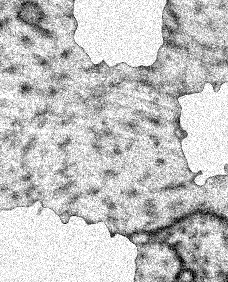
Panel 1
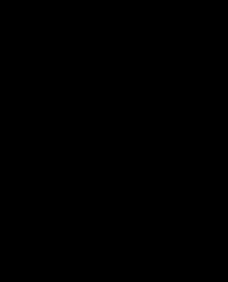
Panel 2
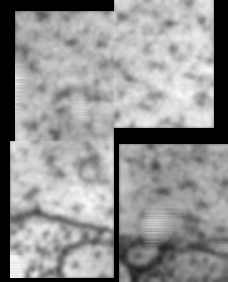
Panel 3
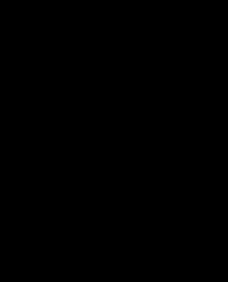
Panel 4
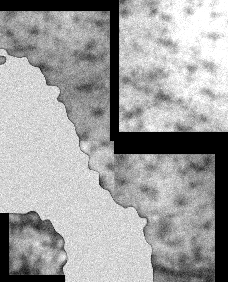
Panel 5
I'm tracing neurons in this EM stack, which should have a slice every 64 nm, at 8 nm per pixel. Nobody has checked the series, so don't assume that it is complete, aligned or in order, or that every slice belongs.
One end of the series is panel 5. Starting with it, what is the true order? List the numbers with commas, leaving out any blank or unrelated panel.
5, 3, 1

